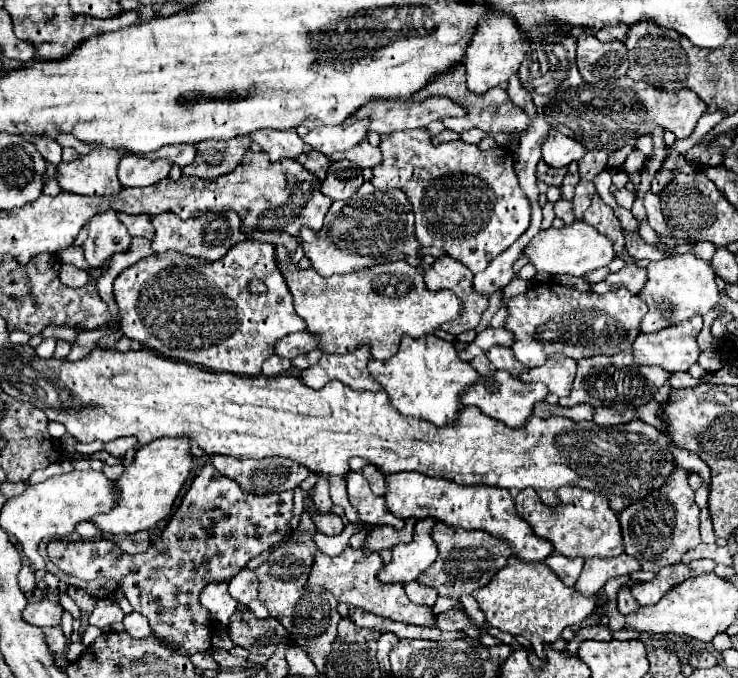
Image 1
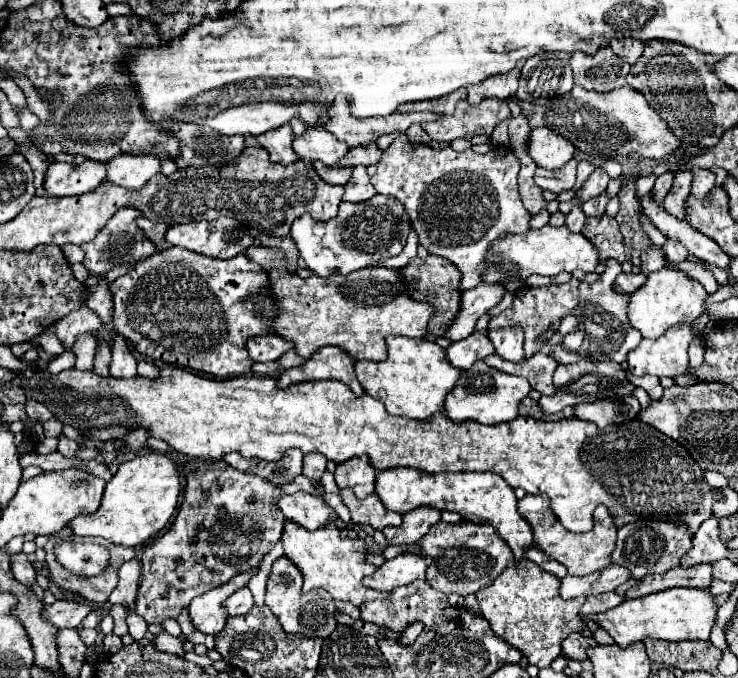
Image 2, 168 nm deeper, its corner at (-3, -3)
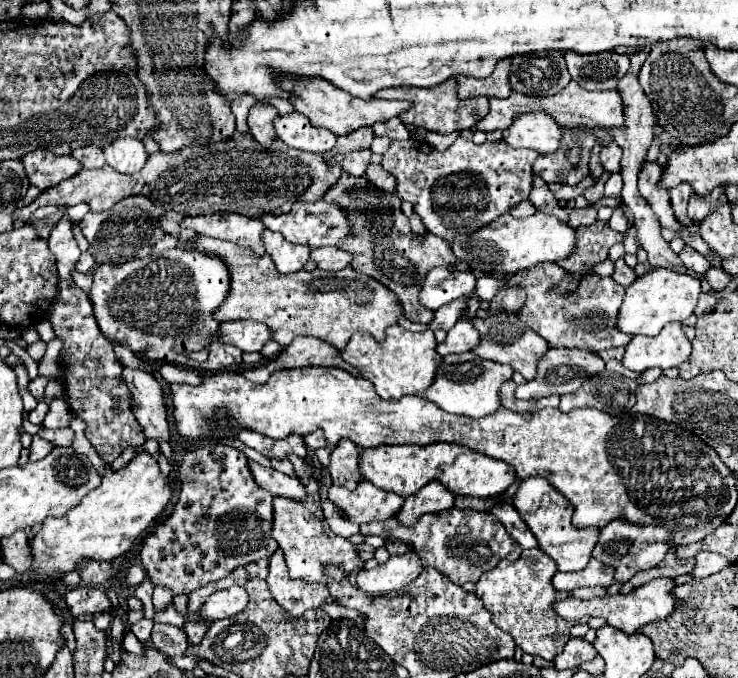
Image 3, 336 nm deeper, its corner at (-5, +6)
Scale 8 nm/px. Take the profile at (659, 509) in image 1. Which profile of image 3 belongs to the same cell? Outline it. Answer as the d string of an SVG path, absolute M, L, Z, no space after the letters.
M618 518L616 522L610 522L608 526L604 526L600 530L600 540L594 546L592 556L608 566L614 566L616 582L624 584L636 572L658 566L664 560L666 552L674 546L670 540L672 540L672 530L668 530L664 526L632 526L628 522L620 522L620 518Z

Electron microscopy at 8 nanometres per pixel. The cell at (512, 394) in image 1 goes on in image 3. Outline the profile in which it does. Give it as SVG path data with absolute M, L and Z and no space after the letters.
M472 352L464 354L452 354L444 358L444 364L440 364L434 384L422 392L424 398L438 404L442 410L450 414L470 416L470 418L482 418L488 414L494 414L500 410L500 388L504 382L512 380L512 366L504 366L492 360L484 360Z

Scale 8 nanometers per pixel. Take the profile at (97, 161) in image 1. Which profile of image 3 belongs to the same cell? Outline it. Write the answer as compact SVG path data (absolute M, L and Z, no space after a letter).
M34 150L28 152L22 158L30 184L38 186L40 190L46 190L50 186L60 184L62 180L68 180L72 176L76 176L76 172L82 170L80 162L76 162L76 158L68 156L58 156L50 150Z

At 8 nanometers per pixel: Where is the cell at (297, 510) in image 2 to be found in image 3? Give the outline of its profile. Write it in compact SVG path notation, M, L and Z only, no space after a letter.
M250 460L250 470L252 470L254 480L258 482L258 486L266 488L274 496L292 498L292 500L300 500L300 502L306 498L306 486L296 476L286 476L278 470L264 468L264 466L260 466L252 460Z

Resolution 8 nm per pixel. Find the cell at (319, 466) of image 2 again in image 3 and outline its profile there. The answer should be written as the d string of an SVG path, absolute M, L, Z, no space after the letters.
M316 430L316 432L308 434L308 436L304 436L304 442L306 442L306 446L312 452L316 452L318 448L324 448L326 446L326 438L324 438L324 432L322 430Z

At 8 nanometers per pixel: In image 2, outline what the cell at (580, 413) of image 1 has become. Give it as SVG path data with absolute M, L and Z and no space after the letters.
M526 397L526 399L522 399L522 405L520 405L520 415L524 415L524 417L542 417L542 413L538 411L538 403L534 401L534 399L530 399L530 397Z

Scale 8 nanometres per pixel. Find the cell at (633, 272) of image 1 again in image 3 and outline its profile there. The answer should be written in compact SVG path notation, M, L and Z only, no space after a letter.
M616 260L616 266L614 266L614 274L612 274L612 278L620 284L620 286L630 286L638 276L636 276L636 272L634 272L634 268L630 268L624 260Z

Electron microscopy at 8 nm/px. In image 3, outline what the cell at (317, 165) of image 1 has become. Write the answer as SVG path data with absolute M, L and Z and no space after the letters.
M360 150L360 152L350 152L350 154L338 154L330 162L336 162L342 166L344 172L352 176L362 176L366 166L370 164L370 150Z

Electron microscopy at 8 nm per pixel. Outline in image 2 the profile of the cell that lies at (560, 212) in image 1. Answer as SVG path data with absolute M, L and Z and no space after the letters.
M572 207L572 211L566 215L566 227L572 233L582 233L584 223L586 223L586 215L584 215L582 207Z

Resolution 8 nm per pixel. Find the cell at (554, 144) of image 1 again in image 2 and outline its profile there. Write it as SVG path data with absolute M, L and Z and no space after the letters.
M548 127L532 129L526 147L532 161L542 169L558 169L566 165L576 153L576 147L568 139L556 135Z

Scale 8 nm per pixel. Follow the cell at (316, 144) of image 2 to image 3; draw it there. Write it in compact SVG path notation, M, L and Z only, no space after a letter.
M292 112L288 116L278 116L274 120L274 128L278 132L278 138L288 144L290 148L312 152L312 154L326 154L336 146L336 134L332 130L316 128L304 114Z

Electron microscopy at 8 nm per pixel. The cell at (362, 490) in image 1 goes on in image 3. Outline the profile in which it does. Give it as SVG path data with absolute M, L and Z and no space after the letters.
M362 480L356 490L332 484L328 488L328 498L338 508L342 508L346 518L354 524L392 518L400 512L404 504L404 498L400 498L398 494L376 490L376 486L372 486L368 480Z

